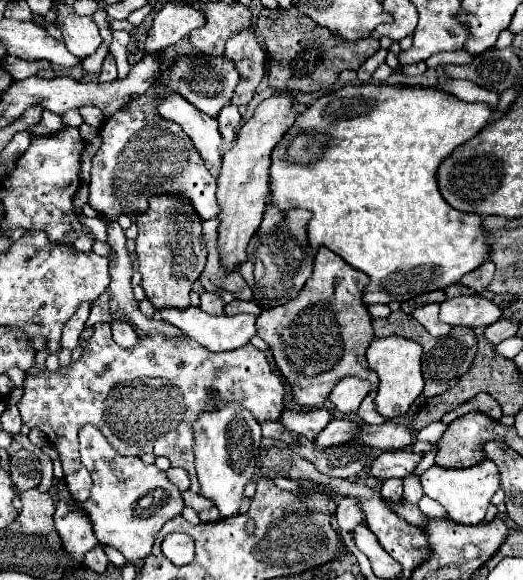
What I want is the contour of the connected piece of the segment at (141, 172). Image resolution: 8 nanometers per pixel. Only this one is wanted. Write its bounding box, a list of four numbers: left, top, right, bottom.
[90,84,220,220]

